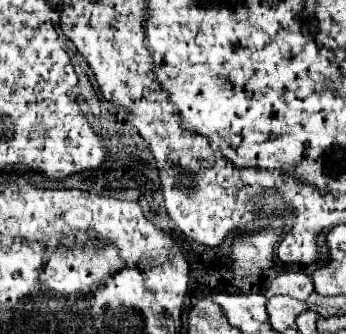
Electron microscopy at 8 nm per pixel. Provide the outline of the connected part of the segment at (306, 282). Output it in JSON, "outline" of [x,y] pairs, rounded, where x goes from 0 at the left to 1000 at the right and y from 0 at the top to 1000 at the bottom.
{"outline":[[[818,817],[783,841],[766,883],[772,889],[835,883],[835,889],[853,889],[864,901],[882,901],[905,871],[910,871],[910,859],[905,859],[905,841],[893,823],[882,823],[882,817]]]}

